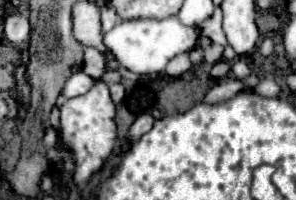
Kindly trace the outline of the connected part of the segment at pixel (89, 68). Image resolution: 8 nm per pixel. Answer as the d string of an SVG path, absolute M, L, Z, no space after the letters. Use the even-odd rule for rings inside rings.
M88 47L88 49L84 51L84 73L92 75L94 79L100 79L102 73L104 73L104 69L106 69L104 55L102 55L98 49Z

